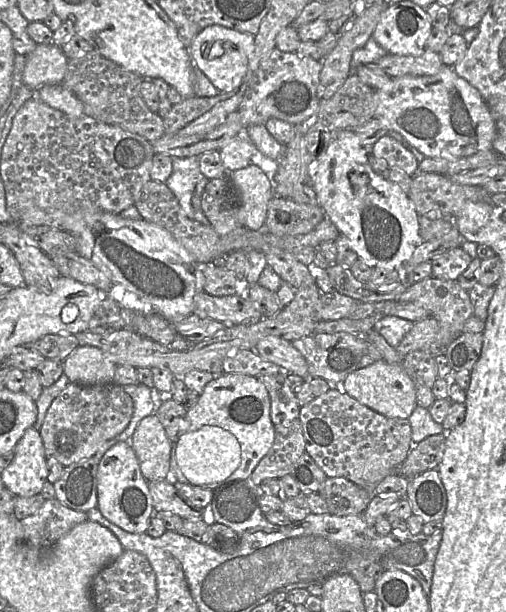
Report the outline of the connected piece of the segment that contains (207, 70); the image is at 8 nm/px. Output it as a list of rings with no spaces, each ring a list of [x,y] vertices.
[[[211,25],[194,38],[188,49],[198,68],[211,83],[221,93],[227,93],[238,88],[247,73],[249,57],[254,51],[254,36],[221,25]]]

